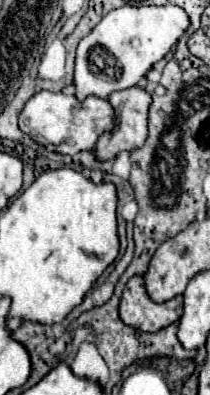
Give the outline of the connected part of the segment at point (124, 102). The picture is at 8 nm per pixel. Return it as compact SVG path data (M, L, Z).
M142 87L112 93L108 101L116 115L116 127L98 139L94 147L98 161L114 159L122 151L134 151L148 137L148 107L152 99Z

